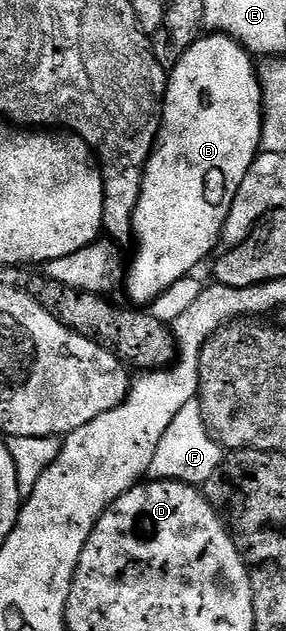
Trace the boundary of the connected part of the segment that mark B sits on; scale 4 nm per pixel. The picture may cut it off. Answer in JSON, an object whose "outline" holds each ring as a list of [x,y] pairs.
{"outline":[[[207,33],[200,37],[181,57],[181,61],[170,68],[167,81],[167,95],[163,98],[163,117],[159,120],[159,138],[155,140],[155,149],[151,153],[151,160],[143,174],[141,197],[137,201],[137,209],[133,213],[133,248],[135,256],[130,256],[129,266],[125,271],[125,287],[132,304],[150,305],[161,293],[168,291],[177,281],[188,278],[191,271],[214,247],[219,243],[219,234],[225,225],[225,217],[229,217],[229,205],[233,205],[233,197],[237,197],[237,189],[241,189],[241,181],[249,173],[249,165],[253,165],[255,156],[260,154],[261,129],[263,128],[263,90],[259,84],[259,73],[252,56],[238,39],[228,35]]]}

